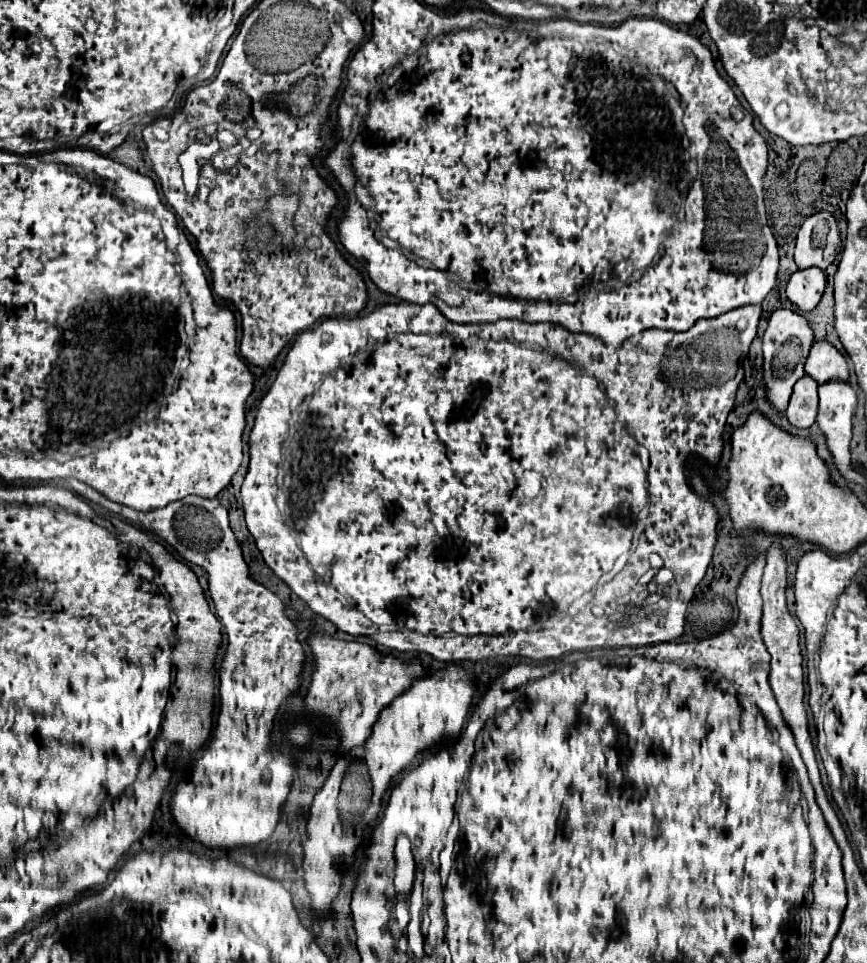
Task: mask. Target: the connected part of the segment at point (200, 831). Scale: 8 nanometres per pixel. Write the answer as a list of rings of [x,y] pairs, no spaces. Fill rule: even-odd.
[[[70,479],[68,485],[78,495],[158,535],[170,543],[184,561],[200,565],[208,573],[210,597],[228,637],[228,651],[218,673],[220,711],[212,739],[198,759],[196,769],[188,775],[190,785],[176,787],[170,807],[180,831],[206,847],[256,847],[264,843],[278,823],[280,807],[294,779],[292,759],[288,755],[274,755],[268,749],[272,721],[282,699],[300,685],[298,673],[304,663],[304,649],[298,643],[294,623],[284,615],[282,601],[250,579],[248,565],[228,525],[228,511],[218,499],[188,495],[162,509],[136,511],[110,501],[82,481]]]

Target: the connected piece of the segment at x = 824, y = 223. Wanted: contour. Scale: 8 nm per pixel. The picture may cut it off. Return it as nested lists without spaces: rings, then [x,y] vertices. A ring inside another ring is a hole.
[[[818,211],[810,215],[796,237],[794,261],[800,269],[808,265],[820,265],[826,269],[840,251],[840,227],[830,211]]]

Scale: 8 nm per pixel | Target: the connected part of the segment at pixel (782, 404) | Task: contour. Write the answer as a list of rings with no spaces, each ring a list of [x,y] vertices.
[[[776,309],[768,319],[764,333],[764,383],[768,387],[768,399],[778,411],[784,411],[792,395],[794,383],[804,375],[804,363],[814,341],[814,331],[808,319],[794,309]]]

